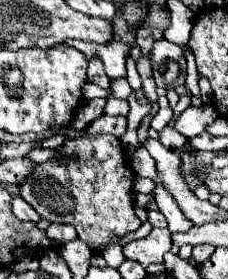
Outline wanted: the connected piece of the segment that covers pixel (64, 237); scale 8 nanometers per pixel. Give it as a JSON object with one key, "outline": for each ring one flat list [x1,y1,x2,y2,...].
{"outline":[[52,223,48,229,46,229,46,235,48,239,52,239,54,243,68,243,76,237,76,229,70,227,70,225,62,225,62,223]]}

